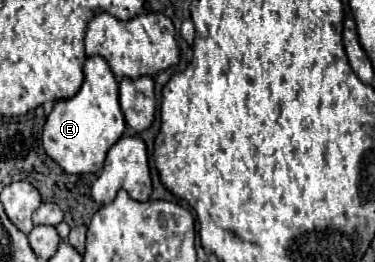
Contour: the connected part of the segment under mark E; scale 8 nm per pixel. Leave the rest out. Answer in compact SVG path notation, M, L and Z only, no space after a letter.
M92 56L84 64L84 84L74 98L54 102L54 110L46 118L42 144L46 154L68 174L96 174L104 166L106 152L126 130L126 122L118 104L118 82L108 64L100 56Z

